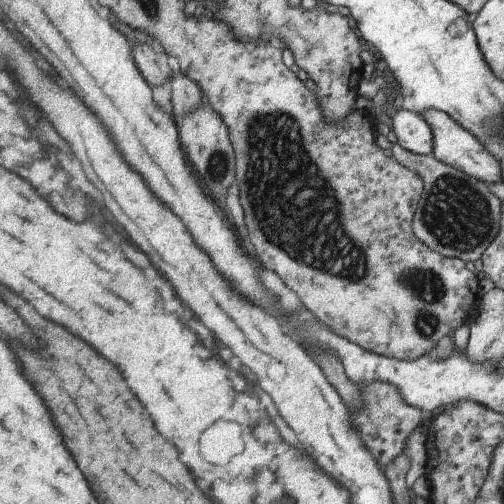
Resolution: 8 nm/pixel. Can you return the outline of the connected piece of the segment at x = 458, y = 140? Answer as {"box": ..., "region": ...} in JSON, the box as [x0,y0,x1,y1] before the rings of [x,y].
{"box":[421,109,501,183],"region":[[[424,109],[421,115],[427,120],[433,132],[432,154],[444,164],[461,170],[484,183],[501,181],[501,172],[494,156],[484,148],[484,145],[445,112],[436,109]]]}

